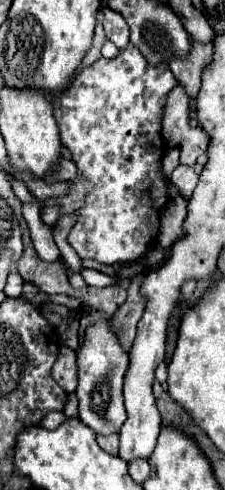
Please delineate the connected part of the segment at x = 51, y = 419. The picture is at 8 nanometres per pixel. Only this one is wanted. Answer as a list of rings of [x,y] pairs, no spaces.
[[[47,414],[47,416],[39,422],[39,426],[41,426],[41,428],[47,428],[47,430],[55,430],[61,422],[65,422],[65,414]]]

